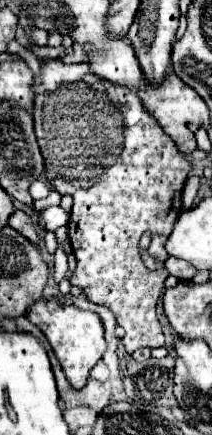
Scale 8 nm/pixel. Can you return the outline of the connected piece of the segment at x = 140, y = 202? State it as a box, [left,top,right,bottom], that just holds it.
[33,59,191,355]

